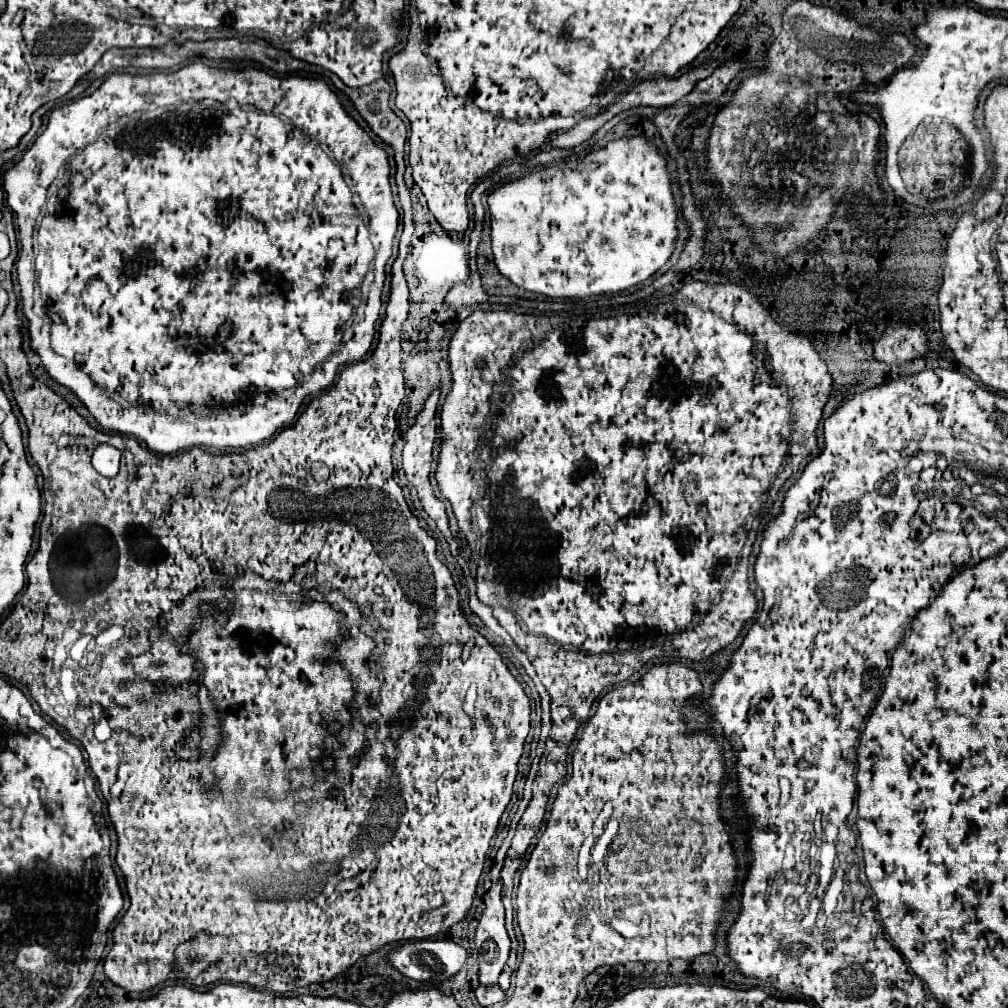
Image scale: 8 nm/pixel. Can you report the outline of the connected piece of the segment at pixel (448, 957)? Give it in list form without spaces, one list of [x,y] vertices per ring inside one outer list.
[[[419,939],[419,941],[409,941],[409,943],[393,949],[387,955],[387,963],[409,979],[437,985],[437,983],[453,977],[463,967],[467,957],[469,957],[469,953],[451,939]]]

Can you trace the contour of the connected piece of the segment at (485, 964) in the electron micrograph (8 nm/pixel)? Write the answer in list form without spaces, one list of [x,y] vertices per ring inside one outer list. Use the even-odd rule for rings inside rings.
[[[485,907],[481,913],[481,921],[475,929],[475,947],[479,953],[479,983],[495,985],[499,973],[509,955],[509,935],[505,931],[505,911],[503,907]],[[489,917],[489,919],[483,919]]]

